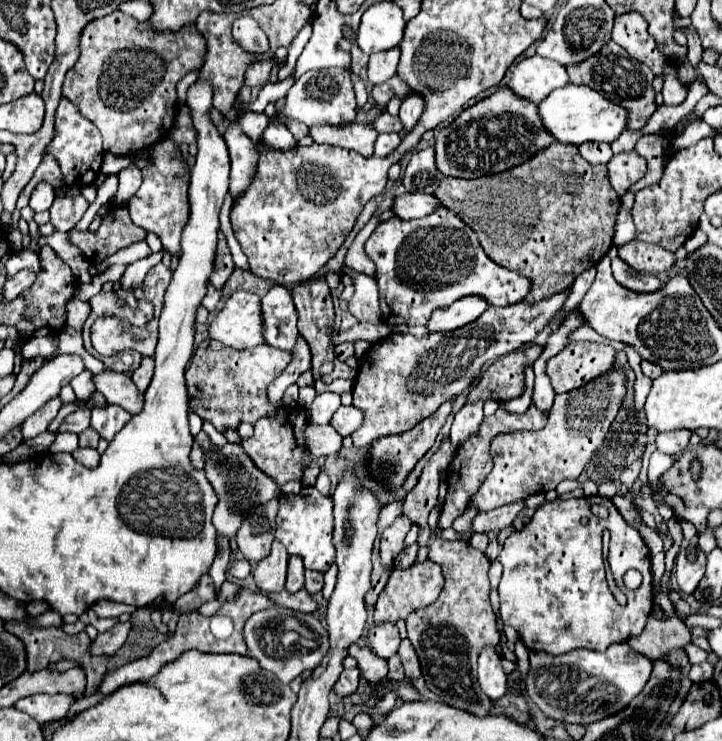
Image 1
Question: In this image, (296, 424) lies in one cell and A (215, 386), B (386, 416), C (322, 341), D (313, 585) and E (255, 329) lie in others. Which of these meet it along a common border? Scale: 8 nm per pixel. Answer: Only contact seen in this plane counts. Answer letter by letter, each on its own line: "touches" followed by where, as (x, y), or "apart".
A: touches (268, 417)
B: apart
C: apart
D: apart
E: apart

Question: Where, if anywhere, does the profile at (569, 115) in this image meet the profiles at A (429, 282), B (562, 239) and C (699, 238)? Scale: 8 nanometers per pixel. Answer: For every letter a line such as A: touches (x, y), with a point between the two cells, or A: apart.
A: apart
B: touches (566, 143)
C: apart

